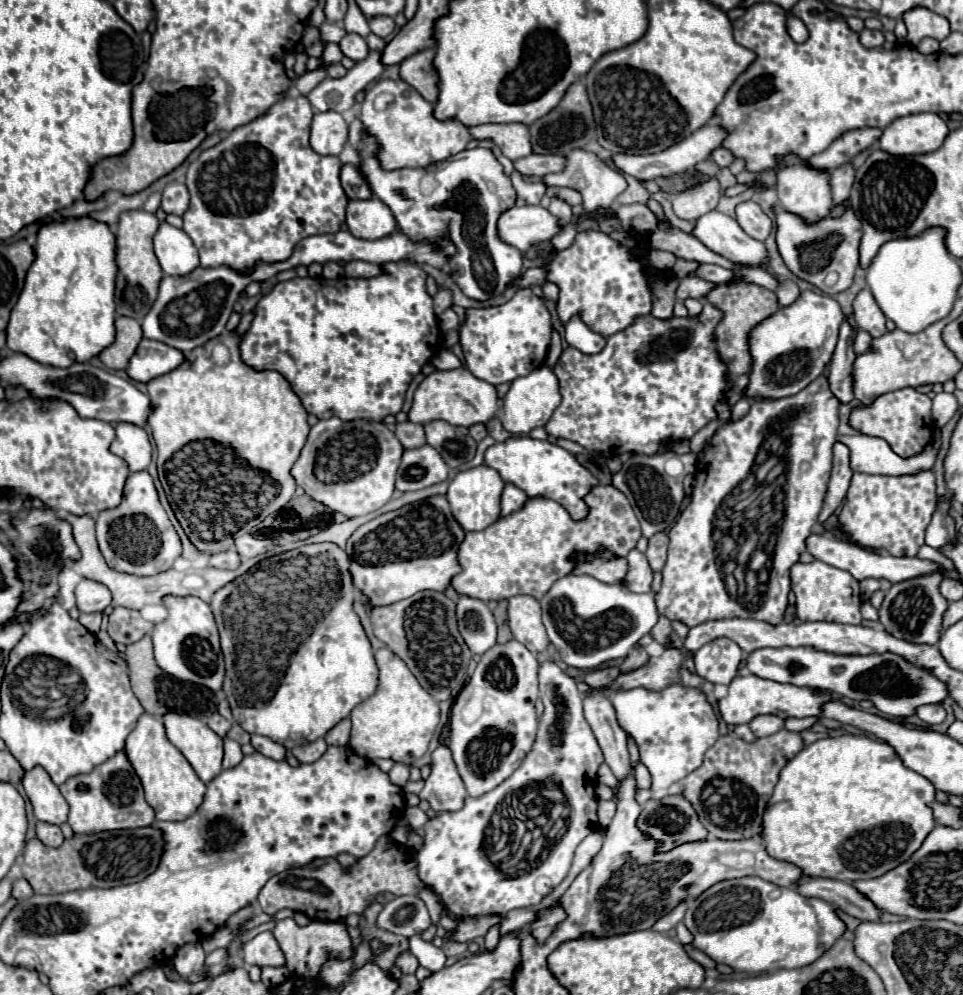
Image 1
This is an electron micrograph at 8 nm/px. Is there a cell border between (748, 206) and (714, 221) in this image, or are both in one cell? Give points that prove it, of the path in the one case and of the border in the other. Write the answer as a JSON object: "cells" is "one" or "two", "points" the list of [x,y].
{"cells":"two","points":[[735,218],[746,235],[756,239],[756,241],[764,242]]}

